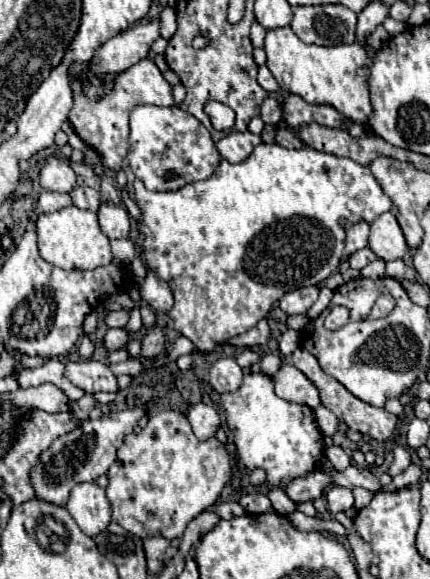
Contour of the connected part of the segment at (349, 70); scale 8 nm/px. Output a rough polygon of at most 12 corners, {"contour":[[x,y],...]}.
{"contour":[[268,30],[266,66],[282,90],[346,120],[372,116],[374,52],[304,44]]}

